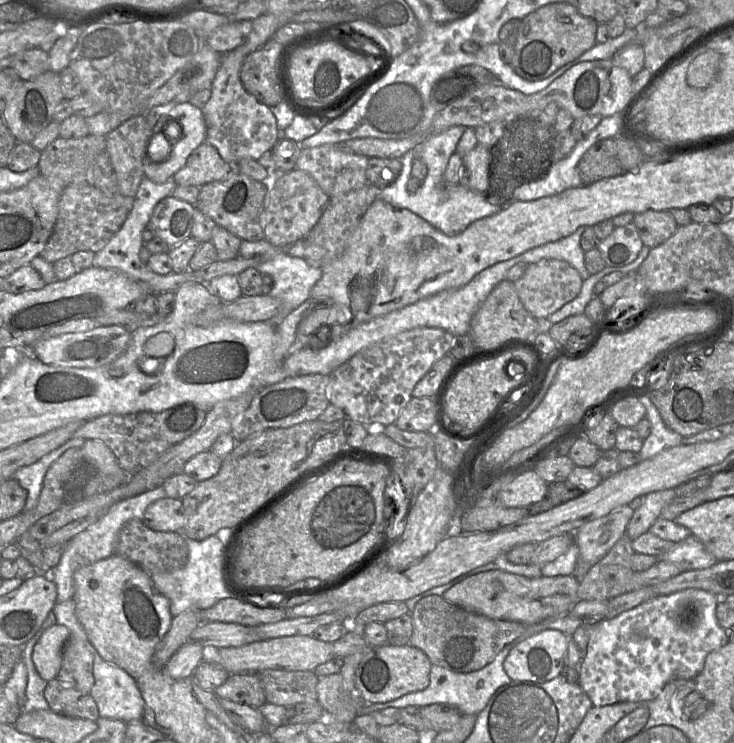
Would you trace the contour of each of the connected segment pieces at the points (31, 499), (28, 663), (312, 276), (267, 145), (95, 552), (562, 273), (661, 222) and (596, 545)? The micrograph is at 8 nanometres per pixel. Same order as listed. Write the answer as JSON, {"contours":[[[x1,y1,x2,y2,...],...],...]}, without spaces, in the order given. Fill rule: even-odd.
{"contours":[[[71,438,59,448,44,455,38,461,17,469,11,478,17,480,27,491,27,499,24,511,31,511,37,505,43,480,50,466,68,449,81,448,86,439]],[[51,611,39,631,22,646,22,660,27,671,26,701,23,706,23,712,50,709,44,696,47,681,45,681,36,670,32,659,32,653,34,646,42,634,56,623,55,615,53,611]],[[265,239,258,241,242,241,239,255,246,259,264,258,266,261,260,263,257,269,262,275,269,275,273,280,273,287,268,295,280,301,280,312,272,322,277,327,277,321,283,318,310,298,314,285,322,276,322,269,309,265,303,258,292,257,284,248,276,248]],[[244,43,222,54,221,65,210,87,211,97,201,109,207,128,205,142,215,147,221,158,231,166,244,158,258,160,278,141,277,121,271,108,248,93,240,79,244,60,261,47]],[[158,486,153,490,117,502,102,517,87,527,86,530,73,537,67,543,60,562,50,570,50,578,57,586,57,602,63,602,73,598,74,573,79,568,112,556,115,552,116,541,122,526,131,519,142,520,147,507,156,500,164,497,166,497,166,493,163,486]],[[542,259,528,265,524,275,514,284,526,310,537,320,546,320,551,314,578,296,582,283,579,272,567,261]],[[647,210,635,214,633,223,643,244,650,248,664,243,676,233,679,227,670,211,665,210]],[[628,505,581,525,573,533,574,544,579,549,579,559,582,562,588,562,591,564,595,564,601,560,615,545,615,543,618,542,624,534,626,534,626,528,632,512,633,511,630,510]]]}

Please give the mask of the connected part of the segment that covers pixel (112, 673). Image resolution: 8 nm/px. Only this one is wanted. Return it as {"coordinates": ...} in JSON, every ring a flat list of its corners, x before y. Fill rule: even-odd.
{"coordinates":[[72,635,80,640,93,655,94,684,90,695,93,697,99,717,121,720,125,723,140,720,144,712,144,700,135,680,120,667,105,661,89,640]]}

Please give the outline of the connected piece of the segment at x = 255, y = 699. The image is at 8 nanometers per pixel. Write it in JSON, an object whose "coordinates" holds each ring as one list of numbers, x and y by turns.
{"coordinates":[[230,674,227,680,214,690,214,694,218,698,257,709,266,703,265,690,258,674]]}

